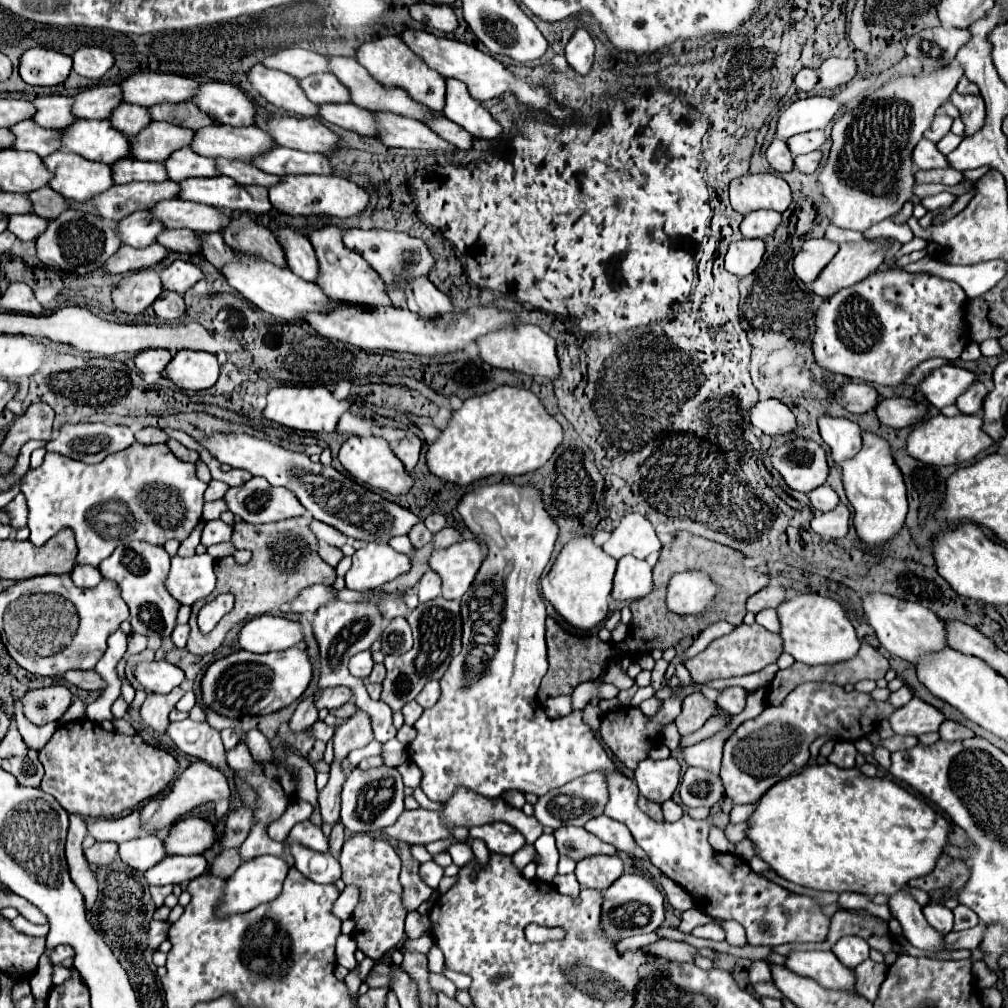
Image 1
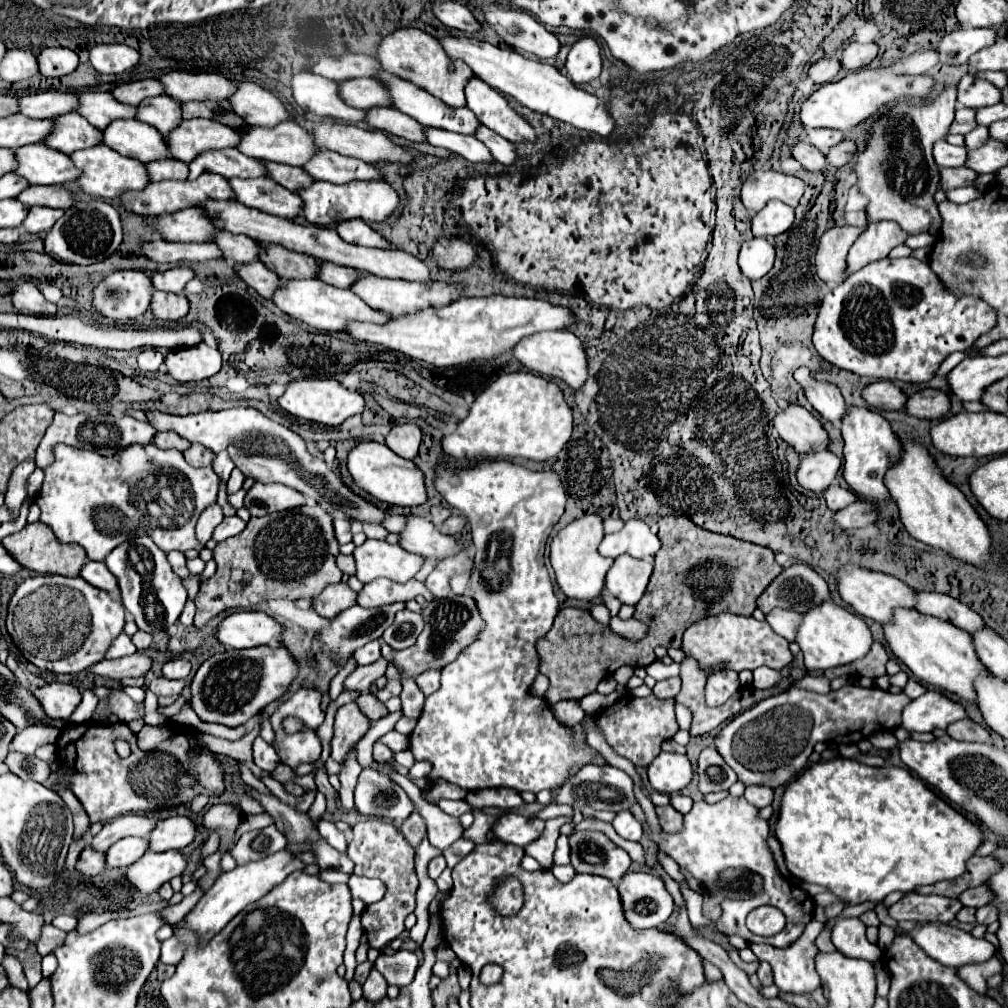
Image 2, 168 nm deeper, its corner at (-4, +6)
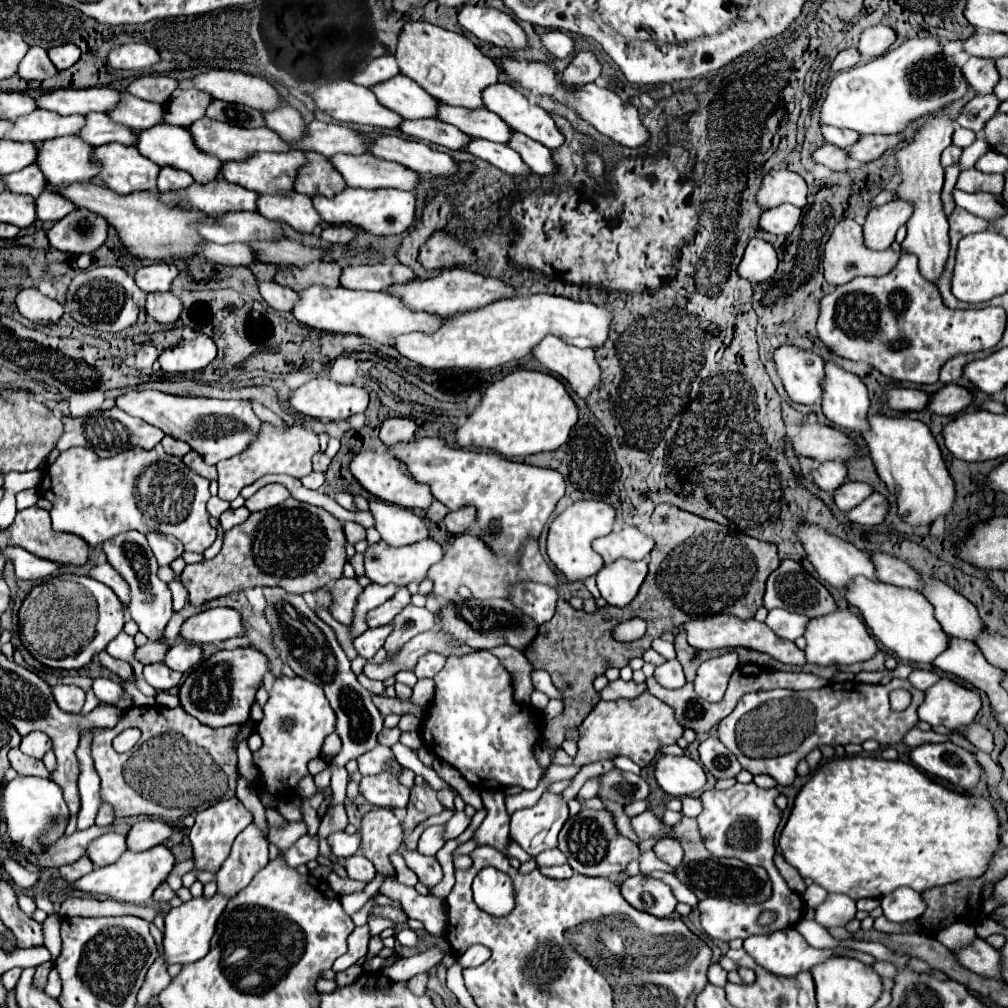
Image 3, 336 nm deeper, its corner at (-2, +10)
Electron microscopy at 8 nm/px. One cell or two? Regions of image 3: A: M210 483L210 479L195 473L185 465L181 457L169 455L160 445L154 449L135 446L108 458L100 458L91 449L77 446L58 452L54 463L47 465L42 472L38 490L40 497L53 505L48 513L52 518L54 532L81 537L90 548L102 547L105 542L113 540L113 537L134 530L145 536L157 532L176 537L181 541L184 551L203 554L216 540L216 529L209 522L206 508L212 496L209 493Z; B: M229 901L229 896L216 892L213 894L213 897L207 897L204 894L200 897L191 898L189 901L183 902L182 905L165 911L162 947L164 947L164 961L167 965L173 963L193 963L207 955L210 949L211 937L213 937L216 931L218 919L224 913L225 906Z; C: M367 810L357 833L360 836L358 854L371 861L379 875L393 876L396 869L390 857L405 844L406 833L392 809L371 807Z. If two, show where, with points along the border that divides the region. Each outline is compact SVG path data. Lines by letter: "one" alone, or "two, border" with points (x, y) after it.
A: one
B: one
C: one

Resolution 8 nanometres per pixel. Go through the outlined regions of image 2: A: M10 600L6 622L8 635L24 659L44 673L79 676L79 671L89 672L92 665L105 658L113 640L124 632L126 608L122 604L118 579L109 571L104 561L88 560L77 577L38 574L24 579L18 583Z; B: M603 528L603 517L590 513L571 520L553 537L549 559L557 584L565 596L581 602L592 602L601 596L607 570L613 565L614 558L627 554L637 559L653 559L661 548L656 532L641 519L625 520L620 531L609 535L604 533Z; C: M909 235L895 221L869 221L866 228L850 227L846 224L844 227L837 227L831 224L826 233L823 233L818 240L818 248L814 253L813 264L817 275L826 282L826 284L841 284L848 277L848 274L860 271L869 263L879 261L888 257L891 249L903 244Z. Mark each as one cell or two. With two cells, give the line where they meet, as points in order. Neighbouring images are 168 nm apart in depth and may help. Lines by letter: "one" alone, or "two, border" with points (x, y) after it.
A: two, border (80, 576), (96, 587), (103, 588), (121, 602)
B: two, border (606, 534), (601, 539), (597, 549), (601, 555), (613, 558)
C: two, border (863, 229), (848, 248), (846, 256), (846, 271), (848, 273)

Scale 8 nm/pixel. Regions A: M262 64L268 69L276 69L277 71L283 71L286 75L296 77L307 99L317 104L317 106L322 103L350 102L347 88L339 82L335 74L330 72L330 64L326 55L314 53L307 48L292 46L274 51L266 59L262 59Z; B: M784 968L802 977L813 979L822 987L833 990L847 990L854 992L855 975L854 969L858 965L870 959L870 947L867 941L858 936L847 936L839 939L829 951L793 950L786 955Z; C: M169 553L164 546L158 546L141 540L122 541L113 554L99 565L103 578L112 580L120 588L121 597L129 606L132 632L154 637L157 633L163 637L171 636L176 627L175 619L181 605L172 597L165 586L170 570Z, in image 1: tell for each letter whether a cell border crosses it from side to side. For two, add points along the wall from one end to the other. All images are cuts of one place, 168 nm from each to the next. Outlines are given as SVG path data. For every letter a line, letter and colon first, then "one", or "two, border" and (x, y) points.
A: two, border (329, 72), (322, 71), (309, 74), (298, 80)
B: two, border (830, 951), (841, 963), (853, 970)
C: one

